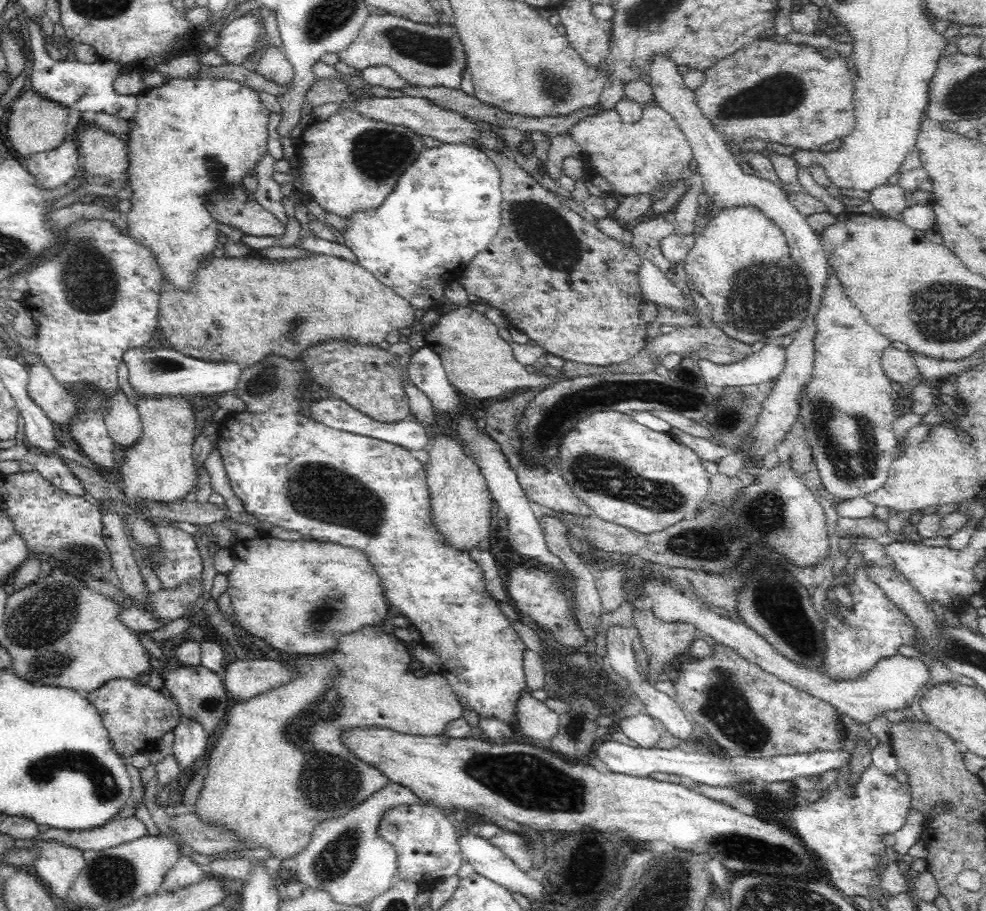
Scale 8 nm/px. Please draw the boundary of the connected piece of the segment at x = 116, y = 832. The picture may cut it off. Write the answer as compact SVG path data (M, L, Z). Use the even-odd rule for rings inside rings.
M136 816L114 817L104 824L85 829L60 829L46 823L40 826L40 837L63 840L82 850L101 851L124 843L129 843L148 834L144 820Z

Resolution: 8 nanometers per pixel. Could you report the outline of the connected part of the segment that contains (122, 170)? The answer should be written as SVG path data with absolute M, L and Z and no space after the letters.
M71 113L68 120L68 138L71 139L78 160L84 165L84 169L86 169L88 184L84 188L80 188L78 192L70 194L68 198L58 200L52 206L52 210L60 210L60 208L72 204L74 198L86 194L95 194L106 198L115 196L118 200L128 199L131 201L134 198L134 187L132 187L132 177L130 176L130 168L132 166L130 140L124 140L119 135L104 130L95 121L89 122L76 113Z

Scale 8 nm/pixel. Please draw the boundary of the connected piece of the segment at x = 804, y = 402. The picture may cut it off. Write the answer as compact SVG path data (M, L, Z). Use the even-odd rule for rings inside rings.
M827 263L826 270L828 278L824 283L819 307L813 316L813 363L809 377L801 384L797 394L797 421L804 428L812 460L822 479L821 492L827 499L848 500L858 497L860 493L880 488L888 478L892 460L899 455L893 425L897 419L894 410L900 403L895 384L882 366L884 350L893 346L891 340L863 318L852 299L846 295L834 267Z

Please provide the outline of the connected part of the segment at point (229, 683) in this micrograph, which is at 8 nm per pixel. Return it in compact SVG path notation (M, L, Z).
M271 655L262 659L231 658L223 676L224 686L240 700L279 685L288 678Z

